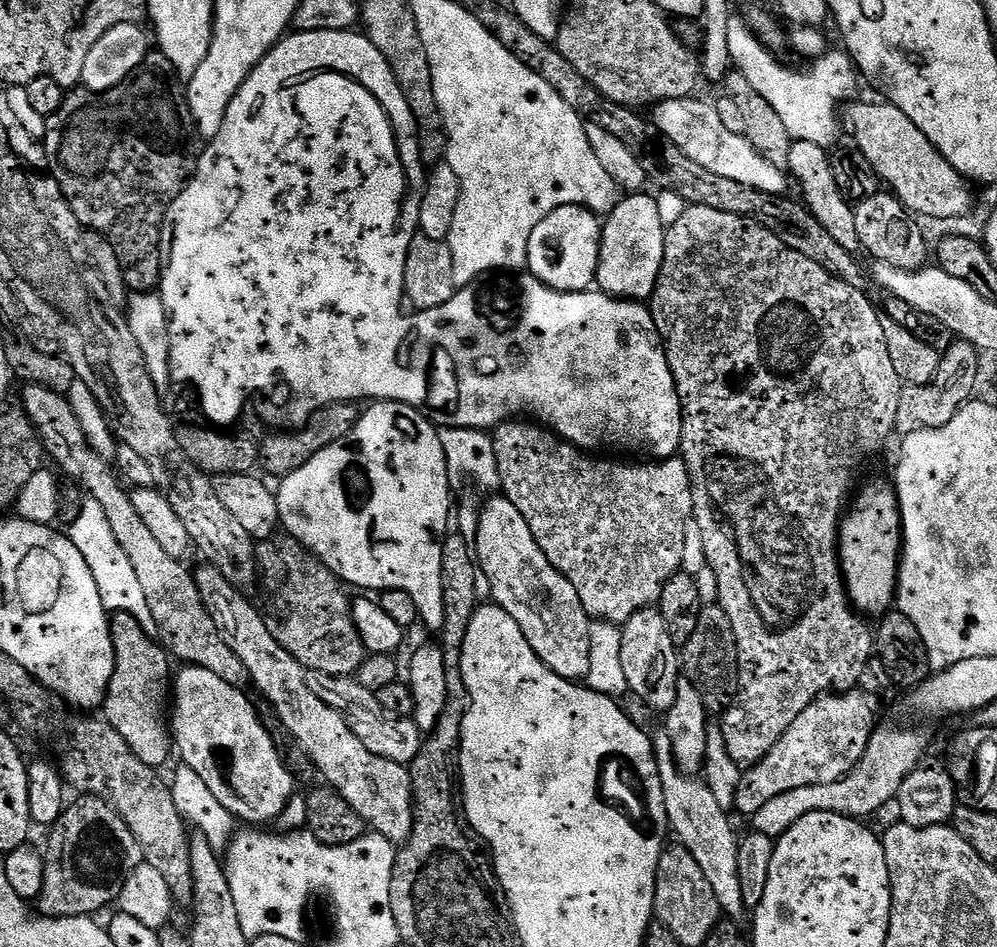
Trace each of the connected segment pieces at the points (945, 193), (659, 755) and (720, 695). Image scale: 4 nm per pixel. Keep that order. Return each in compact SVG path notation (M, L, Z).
M887 102L856 103L849 103L847 105L848 113L845 116L843 113L842 116L847 131L848 128L852 131L852 140L856 143L853 145L864 155L866 162L870 162L876 175L890 189L891 195L903 202L909 212L917 217L929 216L932 220L956 220L971 210L972 192L968 189L971 188L969 181L952 169L950 164L942 158L938 149L932 145L930 138L926 138L926 134L922 134L922 130L918 130L918 126L914 126L914 122L910 122L910 118L906 118L906 114L902 114L902 110L898 110L893 104Z
M663 730L654 736L656 749L656 765L660 771L664 805L668 815L671 831L676 832L675 839L684 845L690 854L694 854L694 862L706 874L706 882L710 882L710 890L714 890L714 898L718 898L720 911L725 917L745 915L746 909L740 897L740 883L738 882L738 846L740 840L728 821L729 813L722 806L718 806L718 798L710 794L708 785L703 779L692 774L685 774L676 766L672 759L670 738Z
M718 606L702 607L698 614L698 626L694 629L687 645L682 648L682 676L702 694L702 702L708 707L709 713L723 714L732 705L736 693L740 690L740 663L736 653L736 639L734 630L730 626L730 618Z

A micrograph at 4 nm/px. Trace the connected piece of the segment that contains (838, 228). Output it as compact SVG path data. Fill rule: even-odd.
M795 141L790 146L790 158L788 159L787 171L791 179L800 183L799 195L803 203L830 230L834 237L834 242L842 246L850 253L855 253L860 248L860 239L854 226L854 208L853 205L844 197L842 190L838 190L838 182L834 182L832 173L832 156L829 149L822 146L814 146L814 142Z

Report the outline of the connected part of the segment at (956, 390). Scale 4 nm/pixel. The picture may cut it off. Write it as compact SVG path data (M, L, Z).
M957 339L946 349L940 358L940 365L934 378L928 384L901 387L898 398L898 418L896 432L901 437L914 434L918 430L934 430L938 426L946 426L963 404L973 399L976 379L980 376L981 353L970 342Z

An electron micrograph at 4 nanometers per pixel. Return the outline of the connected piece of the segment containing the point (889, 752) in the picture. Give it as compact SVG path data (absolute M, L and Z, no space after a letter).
M877 727L866 746L866 754L862 754L860 761L844 775L843 780L818 786L798 786L798 790L770 798L770 802L766 802L758 814L750 817L751 827L767 836L779 838L790 830L790 826L794 826L794 822L798 822L798 818L806 818L806 814L811 812L868 818L864 816L872 816L895 801L902 782L920 766L925 759L923 756L924 736L918 729Z

